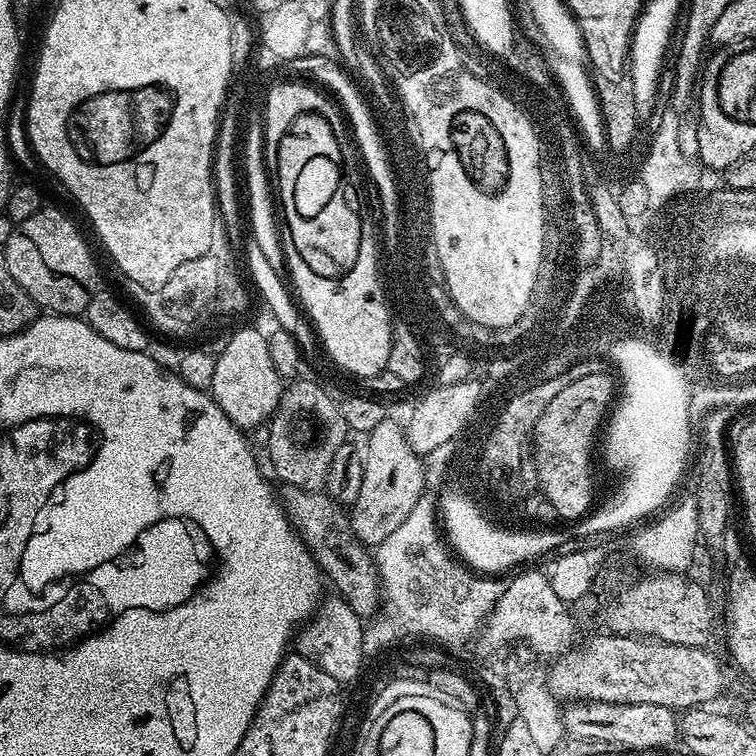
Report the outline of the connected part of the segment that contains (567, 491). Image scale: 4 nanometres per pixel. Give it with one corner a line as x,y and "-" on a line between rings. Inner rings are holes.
588,372
577,380
569,379
543,411
530,437
530,448
534,458
538,458
538,478
545,481
556,508
571,516
574,522
588,516
594,504
592,447
595,444
597,447
598,437
614,404
614,380
611,378
604,372

